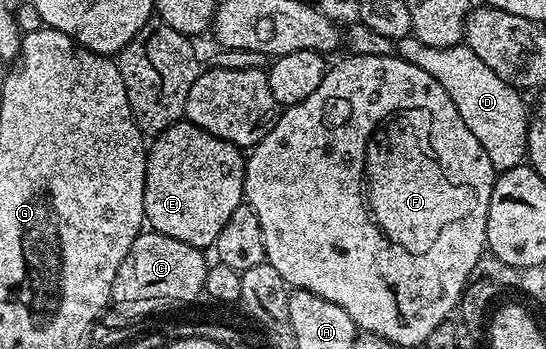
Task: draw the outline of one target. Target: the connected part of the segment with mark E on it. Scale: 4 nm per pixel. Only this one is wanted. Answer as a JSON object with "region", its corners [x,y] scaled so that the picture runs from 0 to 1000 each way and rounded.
{"region":[[[352,350],[317,352],[302,378],[282,387],[269,436],[262,576],[267,645],[282,668],[332,688],[332,699],[392,708],[419,619],[447,587],[451,490],[452,458],[440,421],[361,367]]]}

